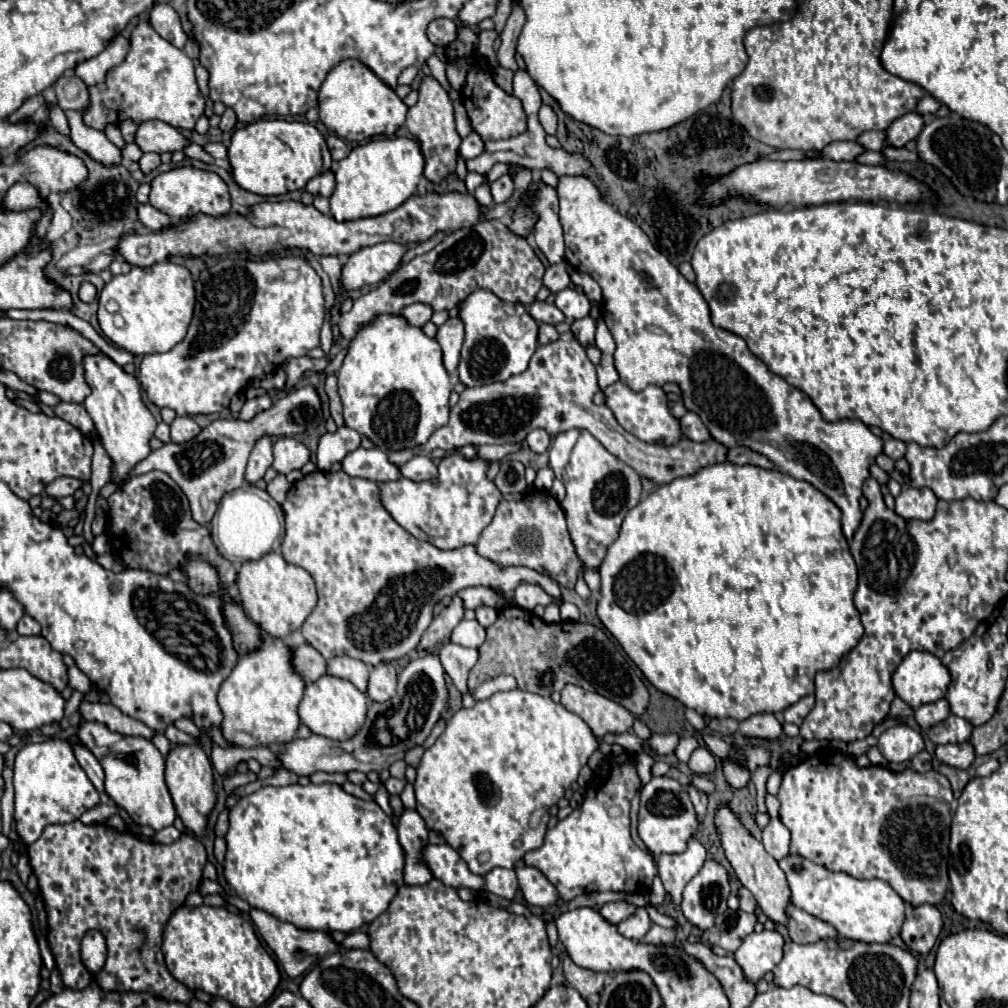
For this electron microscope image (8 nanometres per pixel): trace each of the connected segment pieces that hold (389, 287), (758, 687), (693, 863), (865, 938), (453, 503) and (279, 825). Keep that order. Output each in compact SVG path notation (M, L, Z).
M484 220L472 228L460 228L452 234L446 234L444 240L434 246L430 252L416 256L408 264L402 264L394 270L386 282L362 294L354 300L354 306L348 312L342 312L338 328L346 340L350 340L362 324L368 324L374 316L380 314L398 314L404 306L414 302L430 304L438 310L454 310L460 300L464 300L474 290L490 290L504 302L530 306L536 300L538 290L542 288L544 264L536 256L534 248L526 238L510 232L498 220Z
M722 462L722 464L706 466L692 476L676 478L670 484L660 486L656 492L642 498L640 504L626 514L618 540L608 548L606 558L600 564L602 596L598 602L598 616L602 624L608 628L608 632L620 642L624 652L632 658L632 662L642 670L646 680L652 686L656 686L660 692L680 700L686 708L692 708L702 716L704 714L710 718L728 716L734 720L746 720L748 716L758 712L772 712L772 714L782 712L800 698L814 694L816 672L832 670L842 660L842 656L858 644L864 632L860 614L852 602L856 592L858 570L848 550L848 542L842 534L840 518L842 518L840 508L828 496L816 490L810 482L796 480L788 474L782 474L780 470L764 470L750 464L736 466L730 462Z
M688 840L688 848L682 854L660 854L658 856L658 872L664 882L666 892L672 896L676 904L682 902L682 892L686 884L698 874L706 860L704 846L696 840Z
M786 856L778 864L786 874L792 904L828 922L840 936L858 942L890 942L900 934L906 918L906 904L888 882L858 880L844 872L830 872L800 856Z
M448 454L440 460L438 464L438 478L436 480L424 480L424 482L412 482L406 478L398 478L396 482L384 482L380 484L380 496L382 496L382 504L384 508L394 516L394 520L408 530L414 538L424 540L434 544L440 550L456 550L462 546L476 546L480 532L490 524L490 520L496 514L498 502L502 498L500 490L496 488L496 484L492 480L488 480L486 472L488 472L490 462L482 460L482 458L464 458L460 454Z
M338 784L264 786L230 808L224 878L250 906L302 930L352 932L378 918L404 884L404 850L392 820L376 802L346 794Z

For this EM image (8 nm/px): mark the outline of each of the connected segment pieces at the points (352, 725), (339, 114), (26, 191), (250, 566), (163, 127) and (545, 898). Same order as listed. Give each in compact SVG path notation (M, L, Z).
M326 674L304 688L304 698L298 706L298 716L318 736L326 736L330 740L348 740L358 732L358 728L362 728L366 720L366 704L368 696L360 692L354 684Z
M342 60L334 70L330 70L330 76L326 76L320 94L318 94L318 110L320 110L320 122L336 132L340 138L346 138L350 142L362 142L372 136L394 136L394 132L404 124L408 106L396 96L396 92L382 84L370 68L366 68L358 60Z
M14 184L6 196L4 196L4 202L2 202L8 210L26 210L26 208L32 208L32 206L44 206L44 200L38 196L38 190L32 186L32 184Z
M276 552L262 556L262 560L244 562L238 572L236 586L248 618L274 638L286 638L290 632L298 630L316 606L312 576L304 568L288 564L282 554Z
M146 120L138 124L134 142L140 146L142 152L156 152L156 154L176 152L188 144L186 138L176 128L160 120Z
M520 864L516 868L516 876L520 882L520 890L528 904L540 906L540 908L550 908L556 904L558 892L556 892L554 884L538 868Z

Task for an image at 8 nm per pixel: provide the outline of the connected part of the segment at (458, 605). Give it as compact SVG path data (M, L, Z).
M458 596L452 598L452 604L448 608L444 608L430 624L430 628L424 632L424 636L420 638L416 650L418 652L426 652L430 648L434 648L436 644L444 644L450 638L450 632L454 630L454 626L462 620L464 616L464 608L462 608L462 600L458 600Z

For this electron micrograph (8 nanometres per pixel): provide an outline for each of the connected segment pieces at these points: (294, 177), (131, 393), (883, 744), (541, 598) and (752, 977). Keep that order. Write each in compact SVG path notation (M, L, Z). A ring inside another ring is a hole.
M264 118L238 128L228 146L228 162L234 182L260 196L280 196L302 190L310 178L332 168L324 136L308 122L290 122L282 118Z
M96 354L96 356L86 356L84 360L84 370L86 370L86 382L90 386L90 396L86 396L84 400L84 408L88 410L90 418L94 420L94 426L96 426L96 434L104 446L104 450L108 452L110 460L112 460L112 482L118 484L118 488L130 480L130 472L132 468L142 462L148 454L150 454L150 438L154 436L154 430L156 430L156 420L152 416L152 412L148 410L148 406L144 404L142 400L142 390L140 390L140 384L136 380L136 376L132 374L126 374L116 362L112 362L106 354Z
M894 726L880 734L878 748L888 762L906 762L924 750L924 740L910 726Z
M520 582L516 586L512 600L514 600L514 604L518 604L520 608L526 608L526 610L534 610L534 606L538 606L538 604L542 604L542 606L548 606L550 602L562 604L562 600L550 600L550 596L546 596L546 592L542 592L542 588L526 584L526 582Z
M762 930L760 934L752 932L742 942L742 946L734 952L734 960L740 964L740 968L744 970L746 978L750 982L758 982L766 972L770 972L782 960L782 948L784 948L784 938L780 932L776 932L776 930Z

